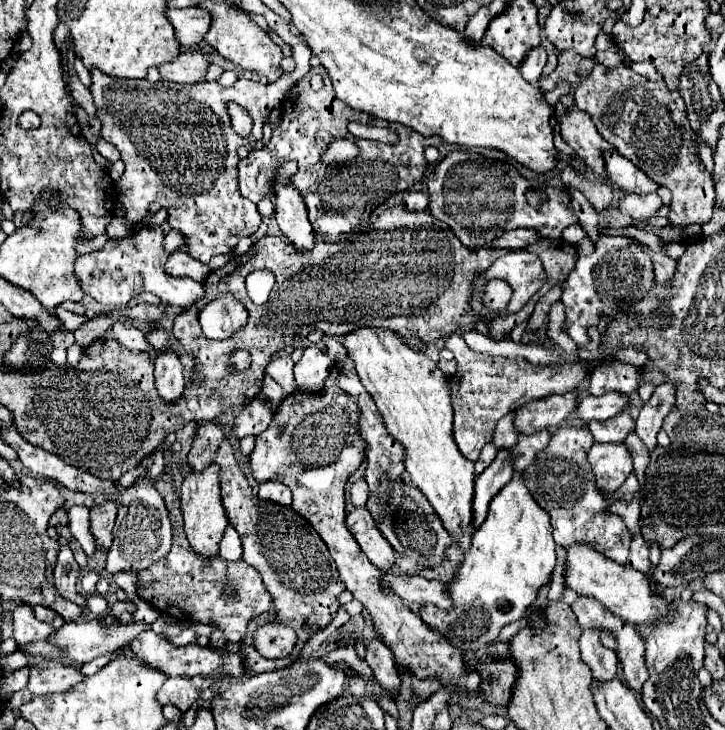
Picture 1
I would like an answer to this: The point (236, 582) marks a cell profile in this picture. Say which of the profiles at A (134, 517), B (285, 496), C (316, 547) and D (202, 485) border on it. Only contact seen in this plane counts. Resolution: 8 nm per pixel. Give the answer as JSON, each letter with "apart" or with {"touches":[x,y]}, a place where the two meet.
{"A":{"touches":[172,531]},"B":"apart","C":{"touches":[261,580]},"D":{"touches":[187,537]}}

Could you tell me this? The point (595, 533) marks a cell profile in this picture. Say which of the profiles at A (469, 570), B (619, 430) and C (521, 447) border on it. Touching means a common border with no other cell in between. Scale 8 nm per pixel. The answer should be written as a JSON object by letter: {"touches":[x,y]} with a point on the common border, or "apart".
{"A":{"touches":[541,506]},"B":{"touches":[590,433]},"C":{"touches":[539,452]}}

